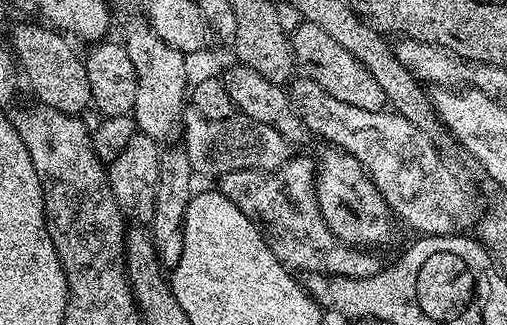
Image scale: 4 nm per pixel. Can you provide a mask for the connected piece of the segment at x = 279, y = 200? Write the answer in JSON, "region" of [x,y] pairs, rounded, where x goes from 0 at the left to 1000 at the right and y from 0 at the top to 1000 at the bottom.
{"region":[[[594,480],[572,486],[558,511],[533,529],[519,523],[464,523],[434,545],[432,588],[515,711],[527,757],[572,831],[594,843],[641,837],[649,849],[698,849],[716,855],[746,834],[742,785],[665,738],[637,683],[637,658],[625,631],[621,505]]]}

